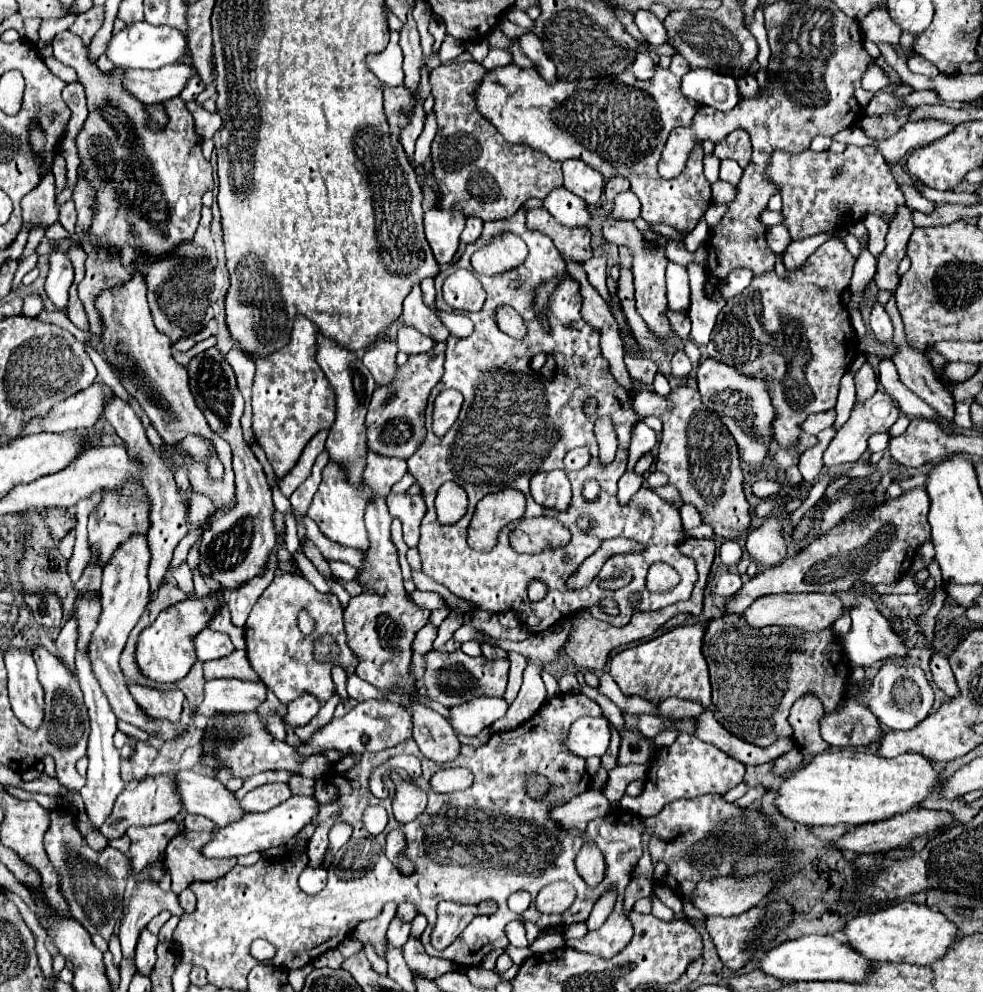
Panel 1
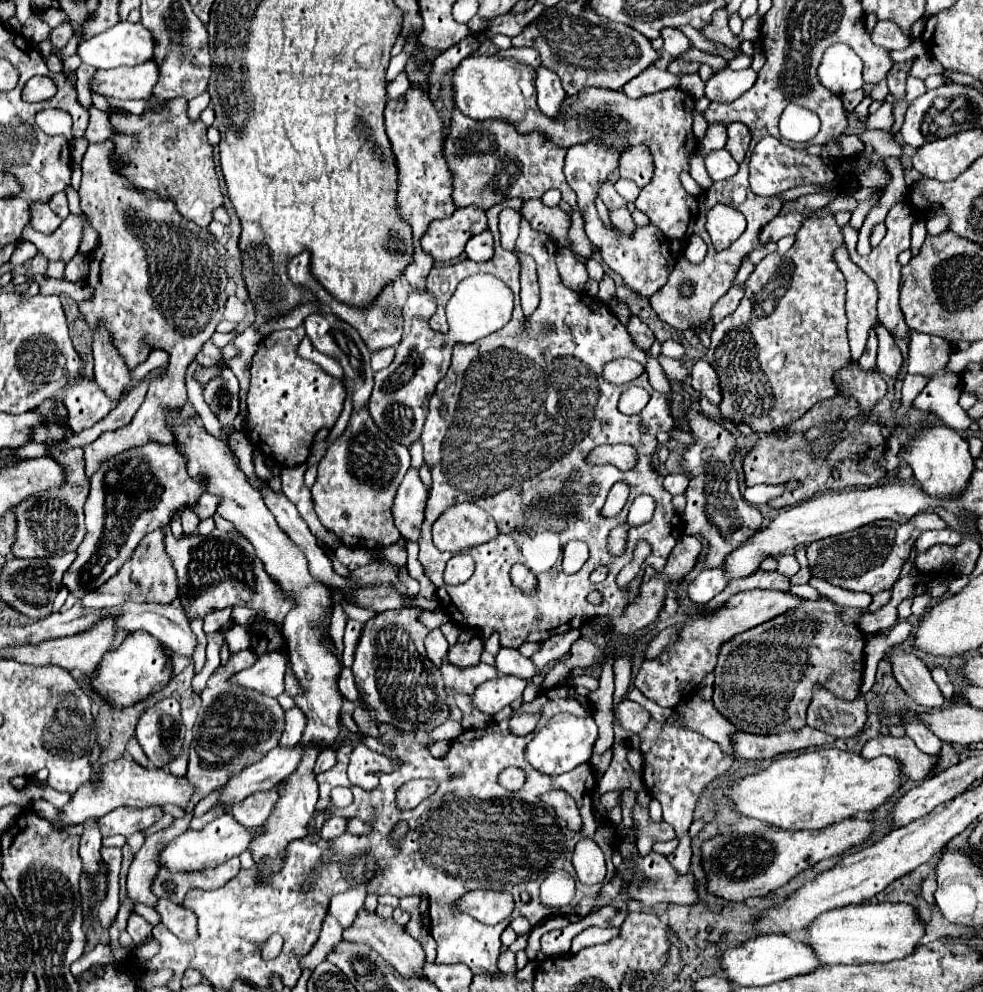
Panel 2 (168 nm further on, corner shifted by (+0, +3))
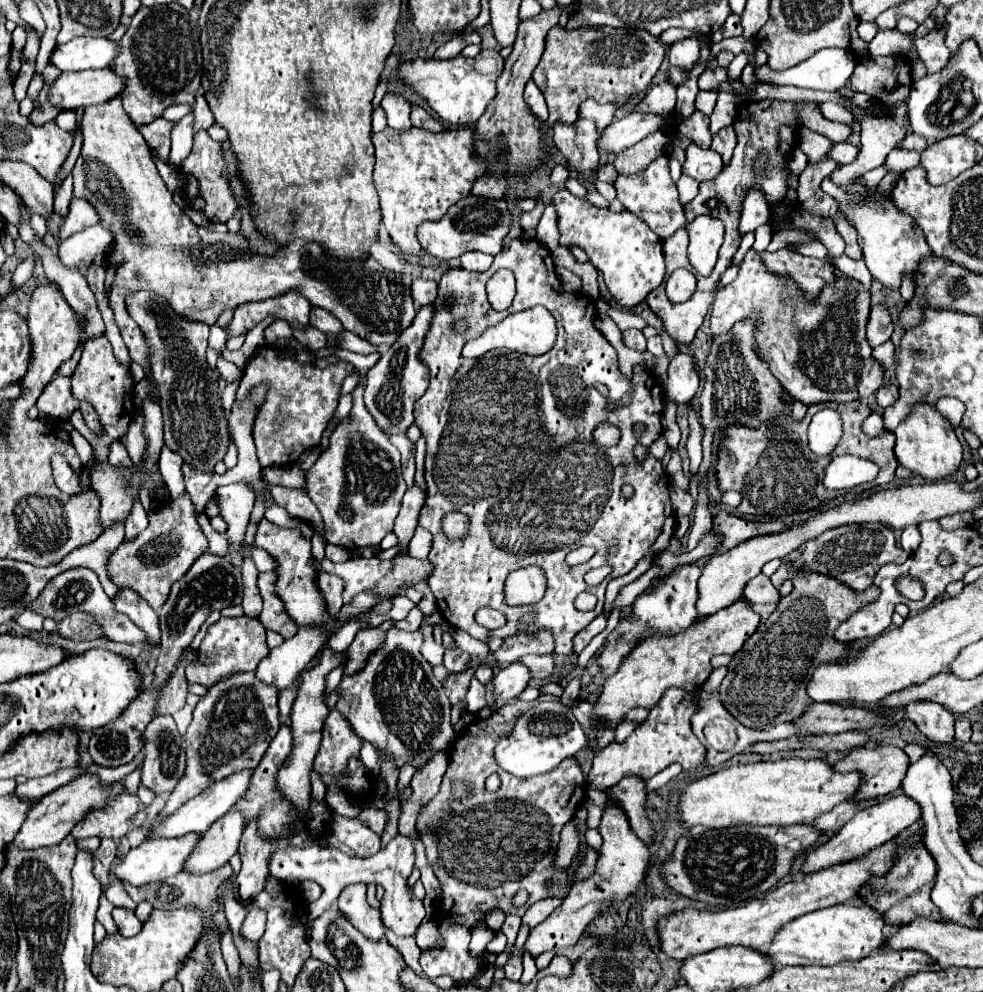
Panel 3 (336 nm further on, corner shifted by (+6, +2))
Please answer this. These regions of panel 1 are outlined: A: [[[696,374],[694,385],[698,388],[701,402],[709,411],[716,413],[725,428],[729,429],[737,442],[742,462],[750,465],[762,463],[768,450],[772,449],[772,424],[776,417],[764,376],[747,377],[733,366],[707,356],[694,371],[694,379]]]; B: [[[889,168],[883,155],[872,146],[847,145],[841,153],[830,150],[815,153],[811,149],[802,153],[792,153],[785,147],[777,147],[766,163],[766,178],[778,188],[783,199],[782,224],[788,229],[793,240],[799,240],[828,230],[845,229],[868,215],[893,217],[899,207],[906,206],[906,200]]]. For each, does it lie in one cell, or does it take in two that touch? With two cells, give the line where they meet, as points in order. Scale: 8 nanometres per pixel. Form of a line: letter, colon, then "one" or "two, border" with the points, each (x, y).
A: one
B: one

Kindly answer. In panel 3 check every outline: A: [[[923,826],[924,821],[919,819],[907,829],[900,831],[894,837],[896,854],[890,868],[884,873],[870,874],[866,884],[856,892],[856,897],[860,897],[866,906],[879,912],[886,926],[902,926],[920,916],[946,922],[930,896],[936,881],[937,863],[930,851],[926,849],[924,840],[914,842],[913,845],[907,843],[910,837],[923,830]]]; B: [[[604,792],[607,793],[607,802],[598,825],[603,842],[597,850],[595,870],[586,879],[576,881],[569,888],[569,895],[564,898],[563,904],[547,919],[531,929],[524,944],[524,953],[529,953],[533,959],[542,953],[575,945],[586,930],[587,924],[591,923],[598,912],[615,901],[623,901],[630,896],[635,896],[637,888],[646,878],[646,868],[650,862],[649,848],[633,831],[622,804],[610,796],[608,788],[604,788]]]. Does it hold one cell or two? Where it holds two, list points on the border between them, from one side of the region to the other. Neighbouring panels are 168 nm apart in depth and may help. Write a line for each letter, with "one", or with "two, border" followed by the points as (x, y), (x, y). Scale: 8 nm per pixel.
A: one
B: one

